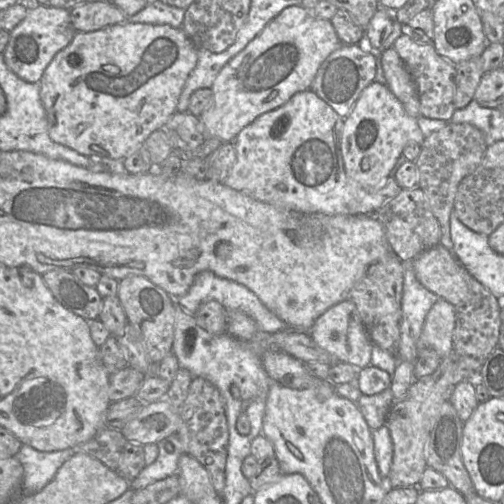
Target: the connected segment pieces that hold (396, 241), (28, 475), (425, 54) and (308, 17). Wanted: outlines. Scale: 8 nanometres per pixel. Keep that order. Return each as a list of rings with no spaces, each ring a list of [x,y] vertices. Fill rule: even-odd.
[[[420,187],[402,189],[396,197],[388,200],[373,213],[373,216],[381,223],[390,249],[401,260],[413,261],[423,251],[440,244],[441,229],[439,222]]]
[[[22,444],[14,456],[23,466],[22,493],[39,492],[55,476],[62,464],[72,457],[73,449],[43,452]]]
[[[404,34],[396,39],[393,48],[405,63],[416,84],[421,115],[450,122],[456,109],[454,104],[456,64],[439,55],[434,45],[419,44]]]
[[[302,6],[286,7],[241,52],[229,60],[217,75],[210,88],[212,104],[199,117],[204,134],[223,143],[233,142],[239,132],[258,116],[280,107],[297,92],[310,89],[321,64],[343,45],[330,20],[318,18]]]

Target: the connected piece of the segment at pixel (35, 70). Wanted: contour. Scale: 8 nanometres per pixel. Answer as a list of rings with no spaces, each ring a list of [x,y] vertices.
[[[40,5],[29,10],[23,21],[10,32],[8,44],[3,52],[4,61],[20,79],[28,83],[39,83],[52,59],[71,43],[75,33],[70,11]]]

